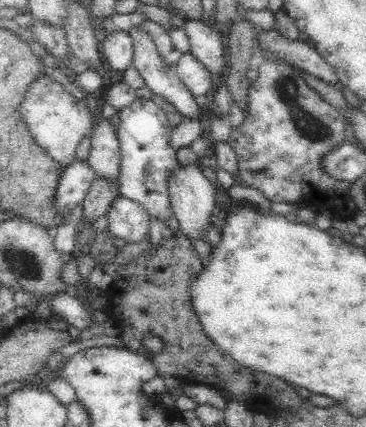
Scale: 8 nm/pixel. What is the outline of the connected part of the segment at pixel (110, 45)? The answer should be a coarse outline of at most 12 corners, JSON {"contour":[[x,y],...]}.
{"contour":[[125,30],[102,36],[107,68],[132,65],[133,41]]}

